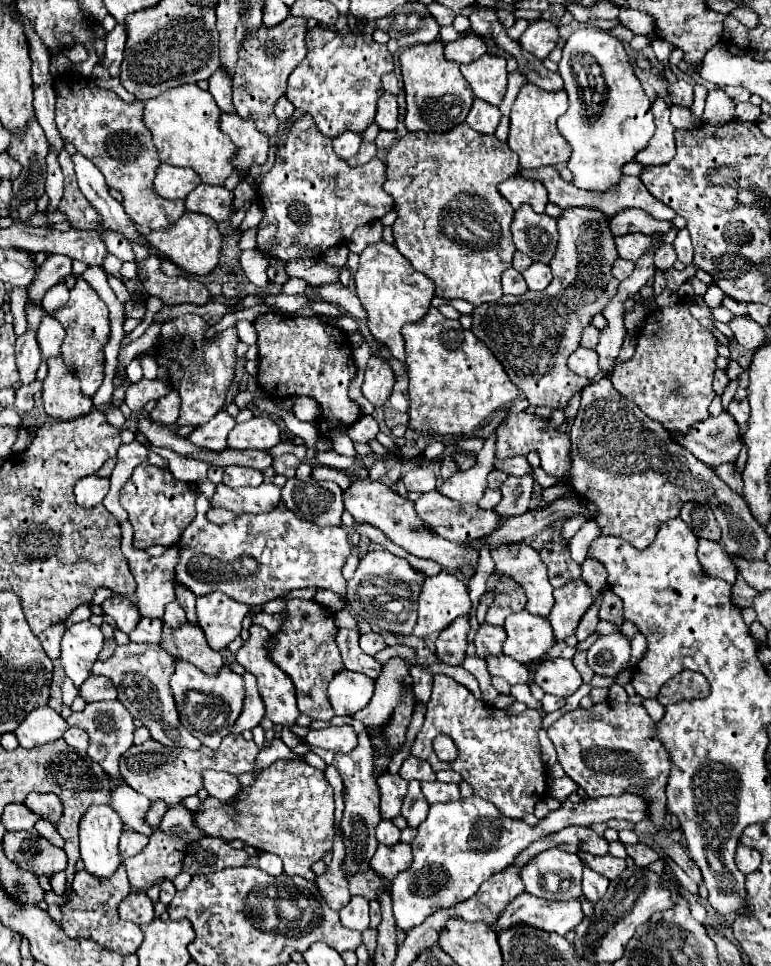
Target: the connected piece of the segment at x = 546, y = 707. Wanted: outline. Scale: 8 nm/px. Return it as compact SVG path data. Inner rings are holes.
M546 694L542 700L540 700L542 710L544 710L546 714L550 714L550 712L554 712L554 710L562 708L562 706L564 706L564 702L566 702L566 700L558 700L556 696L548 696L548 694Z

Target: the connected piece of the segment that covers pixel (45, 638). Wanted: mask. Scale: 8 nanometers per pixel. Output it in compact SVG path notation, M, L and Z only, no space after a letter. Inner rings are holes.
M56 622L54 626L48 626L46 632L38 634L38 638L40 638L40 642L42 642L42 648L46 650L46 654L48 654L52 660L60 658L60 638L62 638L64 632L66 632L64 622Z

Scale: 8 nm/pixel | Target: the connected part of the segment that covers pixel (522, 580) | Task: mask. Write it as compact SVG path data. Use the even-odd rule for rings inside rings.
M508 544L492 550L492 558L496 562L496 570L508 574L526 590L526 610L530 614L548 618L554 606L554 596L548 582L548 570L542 564L538 552L532 546Z

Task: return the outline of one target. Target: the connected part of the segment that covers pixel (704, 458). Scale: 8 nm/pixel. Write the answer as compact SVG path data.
M728 412L694 422L686 434L676 434L676 442L710 468L736 462L742 448L740 426Z

